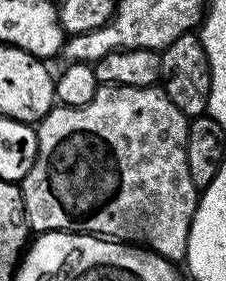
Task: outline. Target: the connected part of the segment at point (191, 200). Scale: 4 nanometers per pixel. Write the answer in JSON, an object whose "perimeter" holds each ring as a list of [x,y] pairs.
{"perimeter":[[[99,84],[96,95],[92,95],[92,103],[84,103],[84,107],[55,104],[54,108],[41,121],[37,122],[36,128],[38,130],[36,163],[32,163],[32,171],[28,171],[28,175],[20,182],[26,223],[35,234],[41,235],[55,231],[88,233],[91,237],[104,237],[145,247],[171,263],[185,262],[188,251],[188,235],[192,227],[194,212],[198,206],[200,190],[192,183],[192,175],[188,175],[188,151],[186,150],[188,119],[180,111],[180,107],[176,107],[176,103],[172,103],[172,99],[168,99],[164,90],[158,85],[124,87],[123,85]]]}

